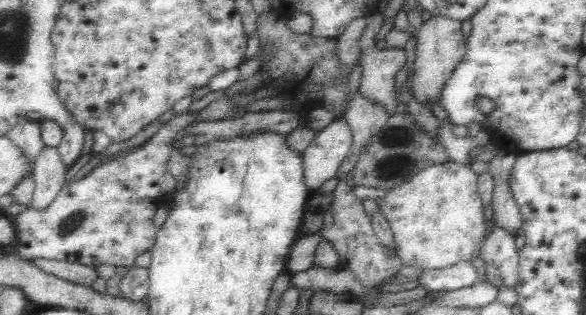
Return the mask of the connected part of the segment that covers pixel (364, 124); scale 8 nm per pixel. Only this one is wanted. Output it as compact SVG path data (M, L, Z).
M360 89L351 95L343 119L349 125L353 145L339 166L340 181L344 181L343 175L355 167L361 148L365 147L383 129L383 125L387 125L389 116L391 116L390 112L372 99L367 99Z

